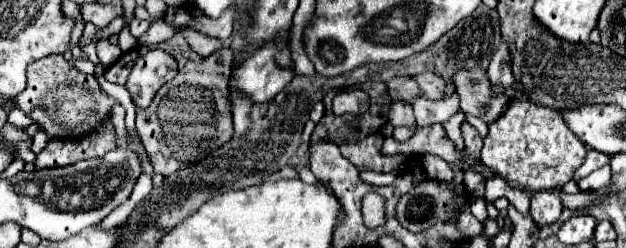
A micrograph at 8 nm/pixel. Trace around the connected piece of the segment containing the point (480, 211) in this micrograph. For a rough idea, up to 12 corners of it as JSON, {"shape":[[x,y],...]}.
{"shape":[[481,198],[471,202],[472,214],[483,223],[488,217],[486,202]]}

